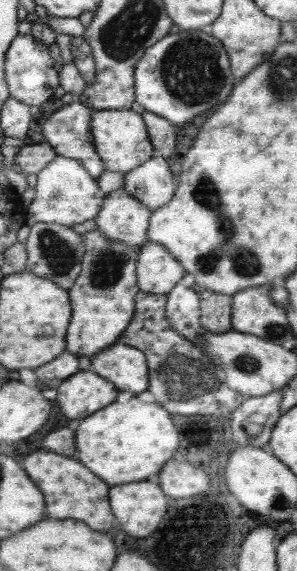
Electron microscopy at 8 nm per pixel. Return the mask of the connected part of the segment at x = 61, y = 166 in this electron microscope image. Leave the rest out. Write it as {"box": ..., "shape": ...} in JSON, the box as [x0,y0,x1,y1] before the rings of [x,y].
{"box":[26,155,104,228],"shape":[[[57,155],[37,175],[35,195],[27,206],[26,225],[33,226],[35,223],[44,222],[71,228],[94,220],[100,211],[104,195],[97,180],[80,165],[79,161]]]}

